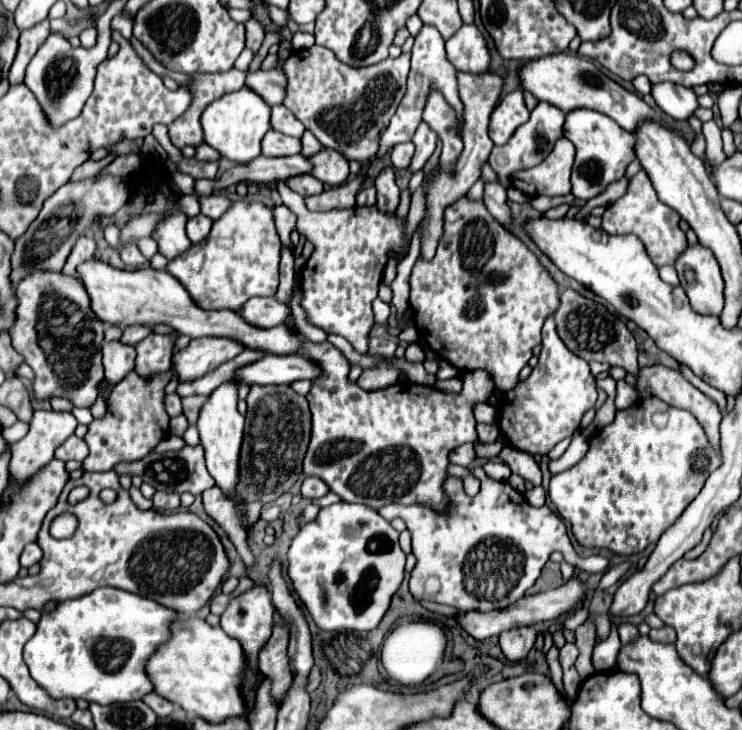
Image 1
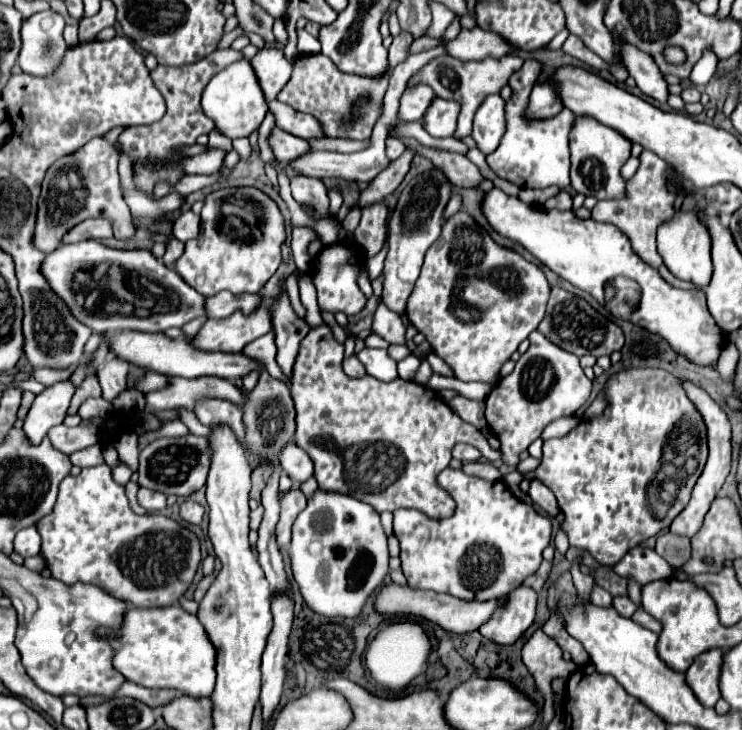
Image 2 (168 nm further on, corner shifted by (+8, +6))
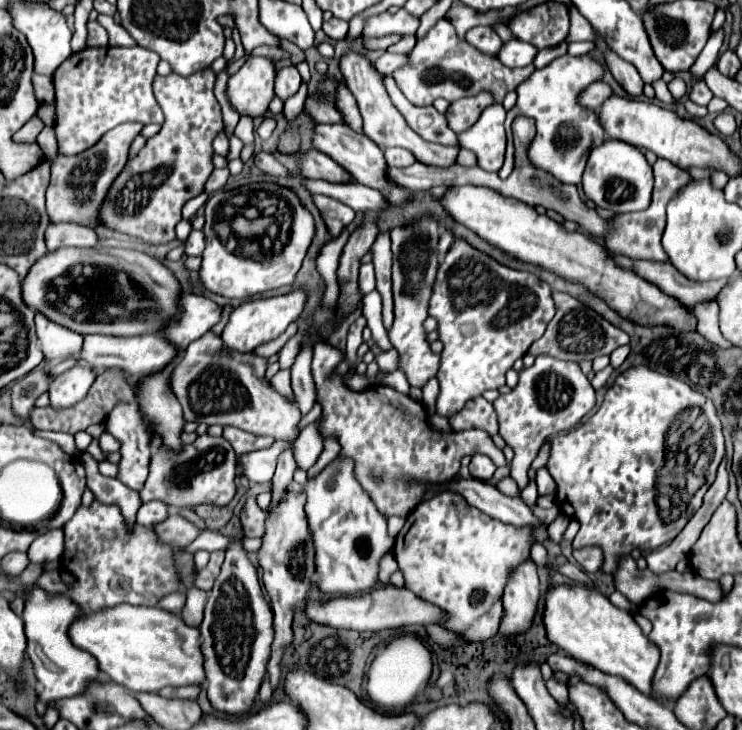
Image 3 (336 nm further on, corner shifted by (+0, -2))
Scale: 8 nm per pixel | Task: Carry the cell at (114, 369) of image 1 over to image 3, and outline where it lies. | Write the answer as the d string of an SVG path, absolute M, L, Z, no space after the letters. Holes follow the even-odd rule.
M117 402L117 406L111 410L105 428L109 434L113 434L121 442L121 462L119 462L119 476L125 486L133 490L141 490L147 480L147 468L149 468L149 430L145 424L145 416L141 412L141 406L137 402Z

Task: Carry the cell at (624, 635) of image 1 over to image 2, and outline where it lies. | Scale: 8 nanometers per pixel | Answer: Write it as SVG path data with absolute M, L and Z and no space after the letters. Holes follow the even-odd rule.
M593 586L593 590L591 590L591 602L595 604L595 606L611 606L611 600L613 600L613 596L607 592L607 590L603 590L601 586Z

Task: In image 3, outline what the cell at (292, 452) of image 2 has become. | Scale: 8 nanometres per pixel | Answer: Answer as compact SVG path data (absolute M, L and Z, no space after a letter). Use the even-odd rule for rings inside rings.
M313 422L301 430L297 444L293 444L293 458L297 462L297 468L307 472L319 460L321 452L323 452L323 440L317 432L317 422Z

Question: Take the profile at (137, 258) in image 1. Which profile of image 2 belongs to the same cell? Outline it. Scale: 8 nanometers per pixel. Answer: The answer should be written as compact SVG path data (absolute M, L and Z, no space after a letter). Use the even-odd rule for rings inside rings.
M93 138L75 154L67 154L55 160L47 176L43 180L43 190L39 196L39 212L37 212L37 228L35 228L35 244L43 252L53 252L61 236L69 232L69 228L77 226L87 218L105 218L113 224L113 234L119 240L127 240L135 234L133 218L129 206L125 204L119 188L117 174L117 148L105 138Z

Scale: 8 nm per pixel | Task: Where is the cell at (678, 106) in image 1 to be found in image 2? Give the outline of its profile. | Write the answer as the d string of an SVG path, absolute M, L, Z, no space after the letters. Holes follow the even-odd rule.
M621 44L621 64L627 68L629 76L635 78L639 90L659 102L667 100L667 82L663 80L655 60L633 44Z

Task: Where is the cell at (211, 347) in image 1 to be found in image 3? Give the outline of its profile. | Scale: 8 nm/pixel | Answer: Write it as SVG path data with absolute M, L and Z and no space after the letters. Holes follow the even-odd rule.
M293 290L285 296L273 296L273 298L259 298L259 300L251 300L245 302L241 306L237 306L231 316L227 326L221 332L221 340L223 346L229 350L237 350L237 352L253 352L257 346L275 340L279 334L285 332L285 328L297 320L297 316L301 314L303 306L305 306L305 292L303 290Z

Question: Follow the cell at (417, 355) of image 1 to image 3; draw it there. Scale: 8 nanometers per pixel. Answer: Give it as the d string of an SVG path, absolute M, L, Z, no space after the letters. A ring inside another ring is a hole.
M381 232L371 246L377 290L383 298L383 324L385 330L393 326L393 296L391 296L391 238L389 232Z

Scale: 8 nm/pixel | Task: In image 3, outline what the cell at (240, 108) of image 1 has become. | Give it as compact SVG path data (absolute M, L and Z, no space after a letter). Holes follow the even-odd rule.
M251 56L227 82L227 100L239 116L265 118L273 100L275 64L263 56Z

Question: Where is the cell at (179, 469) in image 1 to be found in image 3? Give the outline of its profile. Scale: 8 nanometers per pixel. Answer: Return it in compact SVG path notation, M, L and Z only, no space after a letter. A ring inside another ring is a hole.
M205 434L181 450L169 450L167 446L161 446L159 452L151 456L149 478L141 490L141 498L143 502L161 500L173 510L185 506L193 508L197 504L225 506L235 496L235 466L235 452L223 436L213 438Z

